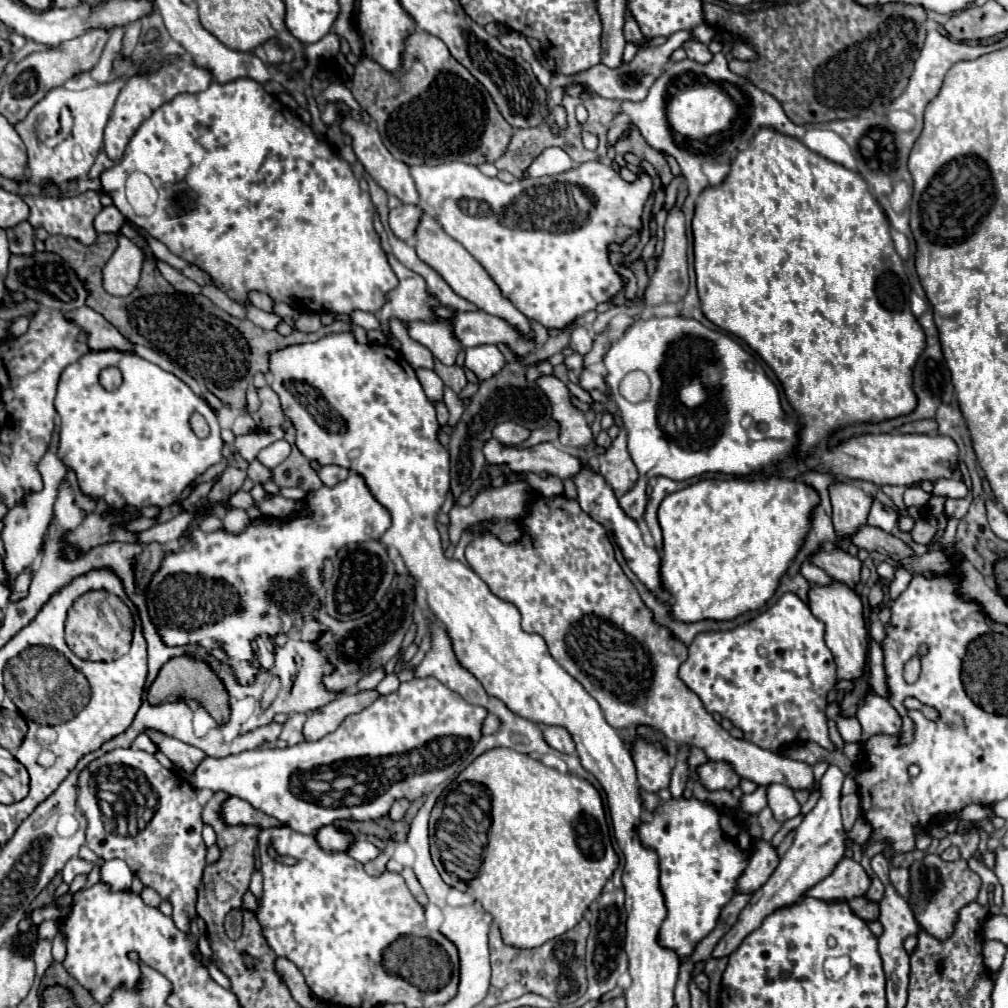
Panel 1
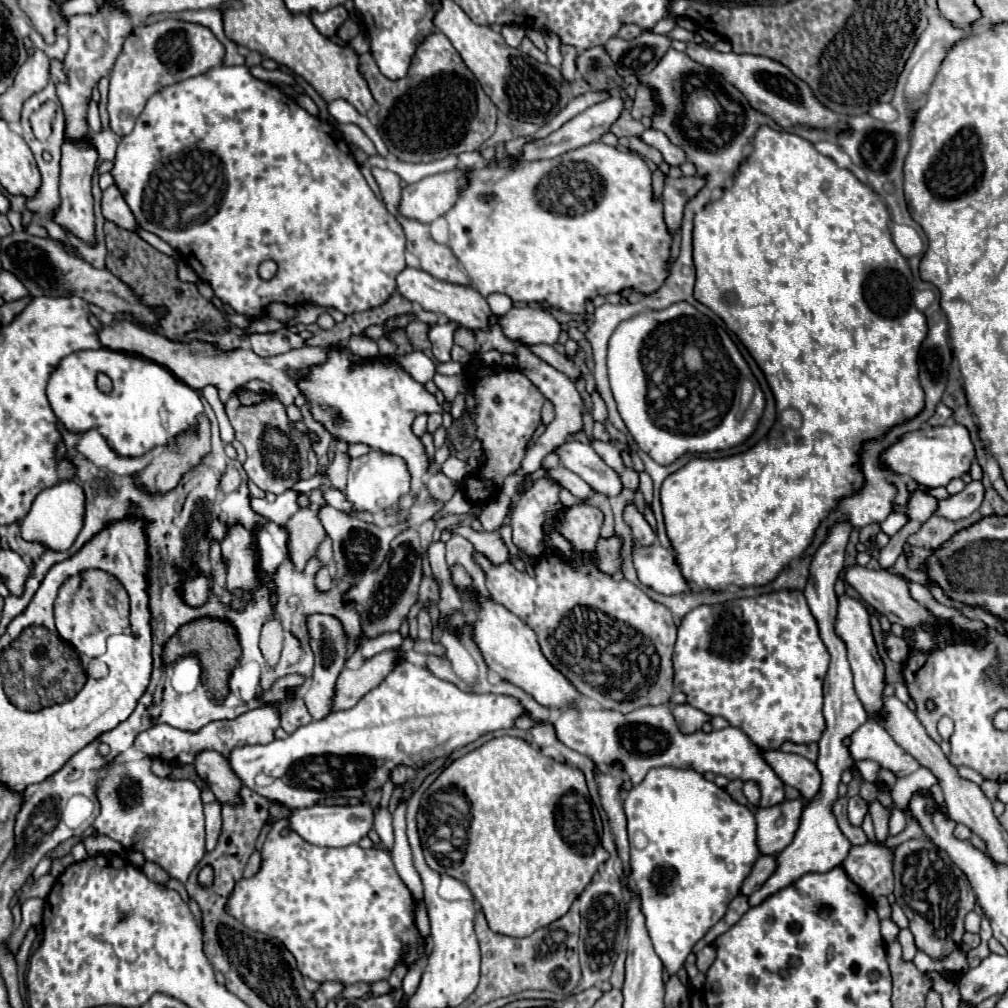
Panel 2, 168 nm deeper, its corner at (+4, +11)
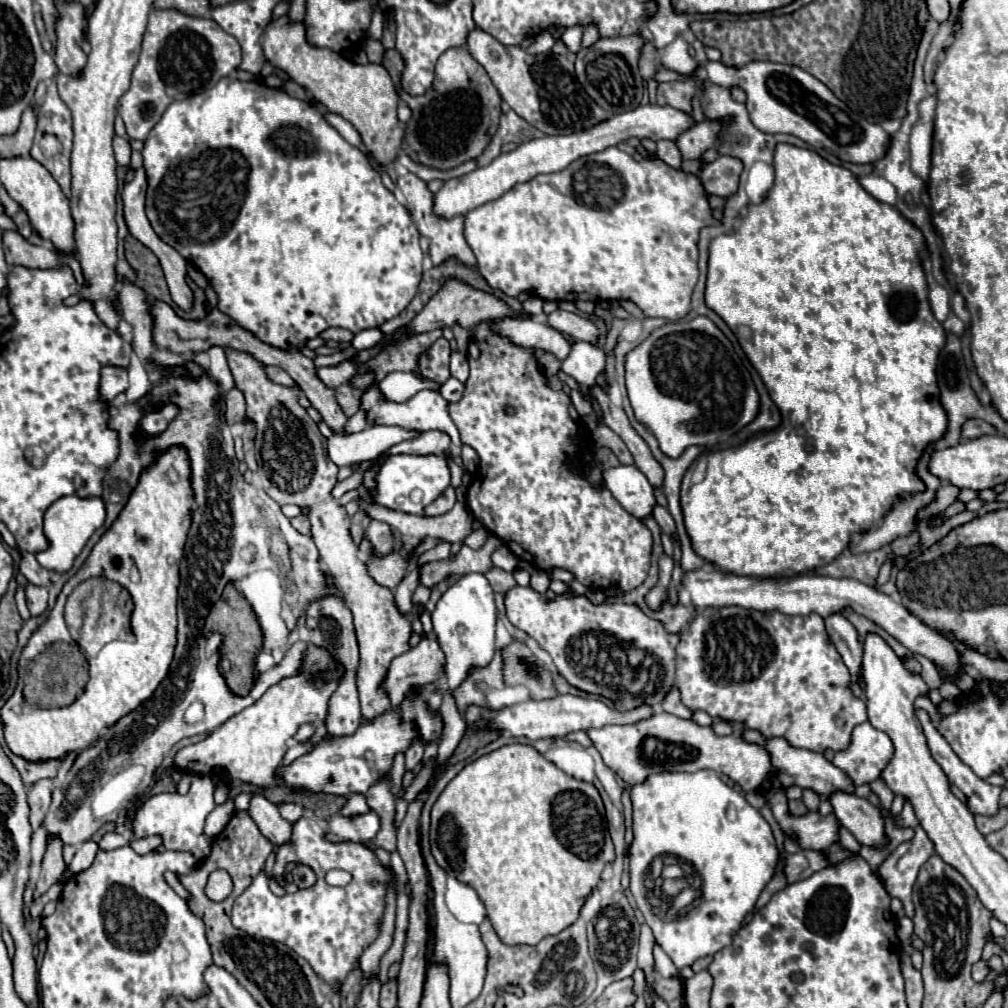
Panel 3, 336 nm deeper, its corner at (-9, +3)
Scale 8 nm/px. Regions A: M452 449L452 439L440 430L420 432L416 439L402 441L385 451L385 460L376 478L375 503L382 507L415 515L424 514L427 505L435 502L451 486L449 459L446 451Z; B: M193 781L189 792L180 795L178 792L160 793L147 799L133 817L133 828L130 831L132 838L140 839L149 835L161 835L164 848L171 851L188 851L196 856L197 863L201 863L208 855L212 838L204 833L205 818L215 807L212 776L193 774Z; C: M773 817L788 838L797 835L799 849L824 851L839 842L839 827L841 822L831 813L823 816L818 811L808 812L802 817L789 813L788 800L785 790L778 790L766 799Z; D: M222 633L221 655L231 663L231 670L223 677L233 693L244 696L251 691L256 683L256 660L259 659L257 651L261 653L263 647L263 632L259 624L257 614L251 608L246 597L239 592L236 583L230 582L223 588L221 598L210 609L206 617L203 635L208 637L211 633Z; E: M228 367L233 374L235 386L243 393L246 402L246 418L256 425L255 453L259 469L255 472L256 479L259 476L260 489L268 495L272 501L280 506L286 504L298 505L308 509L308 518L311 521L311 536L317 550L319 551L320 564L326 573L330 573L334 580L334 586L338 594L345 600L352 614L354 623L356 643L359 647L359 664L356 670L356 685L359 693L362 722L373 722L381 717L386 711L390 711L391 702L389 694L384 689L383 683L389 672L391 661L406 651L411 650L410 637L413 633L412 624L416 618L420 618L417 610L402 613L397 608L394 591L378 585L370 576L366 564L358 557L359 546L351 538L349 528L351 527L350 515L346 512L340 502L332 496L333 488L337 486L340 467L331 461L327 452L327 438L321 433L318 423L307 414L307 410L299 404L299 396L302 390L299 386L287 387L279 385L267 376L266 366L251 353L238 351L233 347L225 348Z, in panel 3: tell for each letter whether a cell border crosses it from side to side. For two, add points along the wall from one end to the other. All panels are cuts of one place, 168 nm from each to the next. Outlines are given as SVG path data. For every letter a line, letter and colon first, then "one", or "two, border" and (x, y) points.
A: two, border (443, 454), (434, 452), (427, 454), (401, 452), (388, 456)
B: one
C: one
D: one
E: one

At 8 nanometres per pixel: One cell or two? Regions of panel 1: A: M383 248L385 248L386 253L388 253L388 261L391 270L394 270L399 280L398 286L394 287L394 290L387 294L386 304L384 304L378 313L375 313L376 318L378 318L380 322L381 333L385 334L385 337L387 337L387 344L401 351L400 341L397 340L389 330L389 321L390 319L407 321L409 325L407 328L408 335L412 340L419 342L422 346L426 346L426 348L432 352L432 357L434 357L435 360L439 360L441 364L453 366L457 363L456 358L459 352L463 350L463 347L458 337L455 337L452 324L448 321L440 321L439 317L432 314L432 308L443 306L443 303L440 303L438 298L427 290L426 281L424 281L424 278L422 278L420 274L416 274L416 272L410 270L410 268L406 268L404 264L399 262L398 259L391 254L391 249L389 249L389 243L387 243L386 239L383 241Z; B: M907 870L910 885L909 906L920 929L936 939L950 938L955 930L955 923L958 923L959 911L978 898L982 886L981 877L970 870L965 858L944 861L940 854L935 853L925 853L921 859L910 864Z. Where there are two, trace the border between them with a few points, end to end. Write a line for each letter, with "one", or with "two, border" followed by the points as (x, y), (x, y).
A: two, border (439, 321), (413, 320), (408, 324)
B: one

